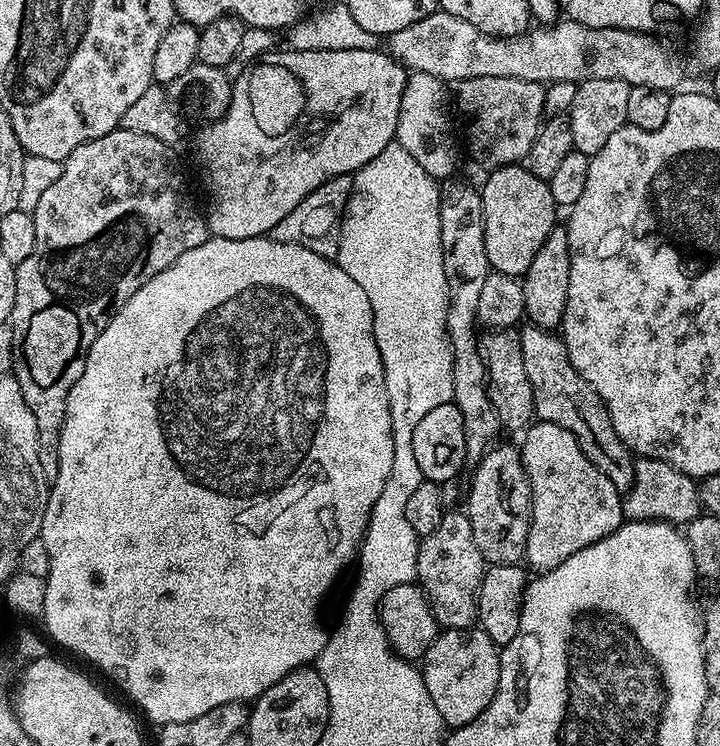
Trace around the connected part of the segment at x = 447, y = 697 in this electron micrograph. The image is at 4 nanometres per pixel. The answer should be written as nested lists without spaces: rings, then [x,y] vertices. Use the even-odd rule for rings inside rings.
[[[479,626],[470,628],[446,628],[434,638],[430,650],[426,650],[422,661],[422,671],[426,690],[430,690],[430,698],[434,698],[434,706],[438,706],[438,714],[442,714],[445,725],[449,729],[466,726],[466,722],[474,722],[486,706],[494,698],[498,690],[498,678],[500,677],[500,653],[501,649]]]

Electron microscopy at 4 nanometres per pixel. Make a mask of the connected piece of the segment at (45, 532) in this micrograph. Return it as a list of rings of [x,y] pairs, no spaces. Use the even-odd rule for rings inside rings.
[[[271,235],[254,238],[209,238],[202,246],[194,246],[194,250],[186,250],[182,258],[178,258],[169,268],[154,274],[146,286],[128,299],[110,318],[110,322],[100,331],[94,346],[90,346],[86,366],[82,370],[82,378],[74,382],[66,402],[66,418],[62,422],[60,435],[60,465],[58,478],[51,481],[46,510],[42,514],[40,539],[46,544],[50,558],[50,570],[46,586],[46,602],[42,623],[48,627],[47,635],[57,640],[64,648],[85,656],[92,664],[97,664],[108,676],[116,679],[116,684],[156,723],[163,726],[170,722],[190,722],[190,718],[199,718],[214,710],[214,706],[227,704],[244,704],[255,701],[270,686],[282,682],[286,674],[295,668],[311,665],[320,656],[330,635],[329,625],[324,625],[324,616],[320,607],[328,596],[328,591],[336,584],[336,579],[348,568],[348,563],[357,559],[360,543],[364,540],[364,532],[368,529],[368,519],[372,513],[374,502],[378,502],[378,494],[382,494],[382,486],[390,477],[390,468],[394,459],[394,440],[391,434],[390,402],[387,401],[386,380],[383,378],[382,358],[374,338],[374,322],[370,310],[370,298],[366,298],[366,290],[342,270],[335,259],[318,254],[306,246],[283,244],[273,240]]]

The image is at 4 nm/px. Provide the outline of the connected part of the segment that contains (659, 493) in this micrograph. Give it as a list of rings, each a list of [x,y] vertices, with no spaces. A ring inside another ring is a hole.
[[[649,456],[635,461],[634,482],[630,490],[623,493],[622,503],[625,521],[661,520],[667,524],[687,526],[702,512],[697,481],[682,474],[682,470],[674,470],[674,466]]]

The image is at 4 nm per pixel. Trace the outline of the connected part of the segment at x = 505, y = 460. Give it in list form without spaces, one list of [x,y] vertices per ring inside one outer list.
[[[497,443],[488,449],[481,460],[475,461],[476,473],[468,488],[470,530],[474,534],[474,546],[489,564],[520,564],[524,560],[526,538],[530,534],[532,517],[532,491],[526,478],[526,470],[520,461],[519,447],[514,443]]]

